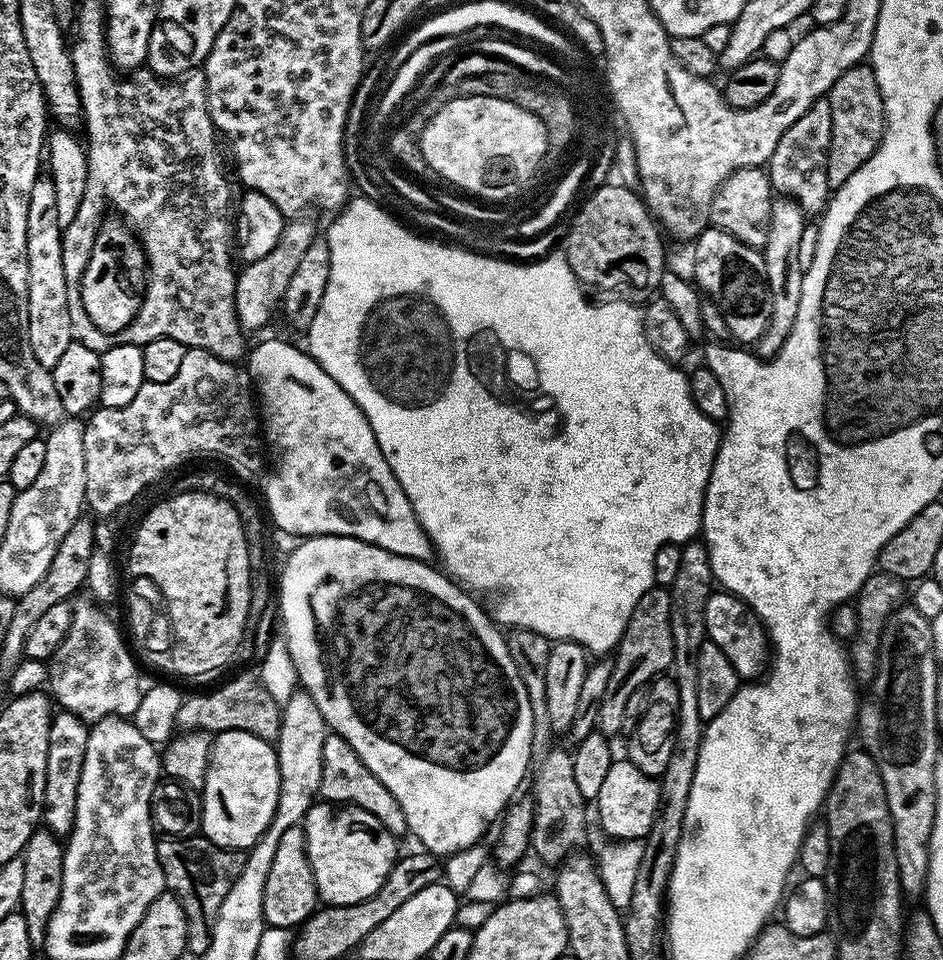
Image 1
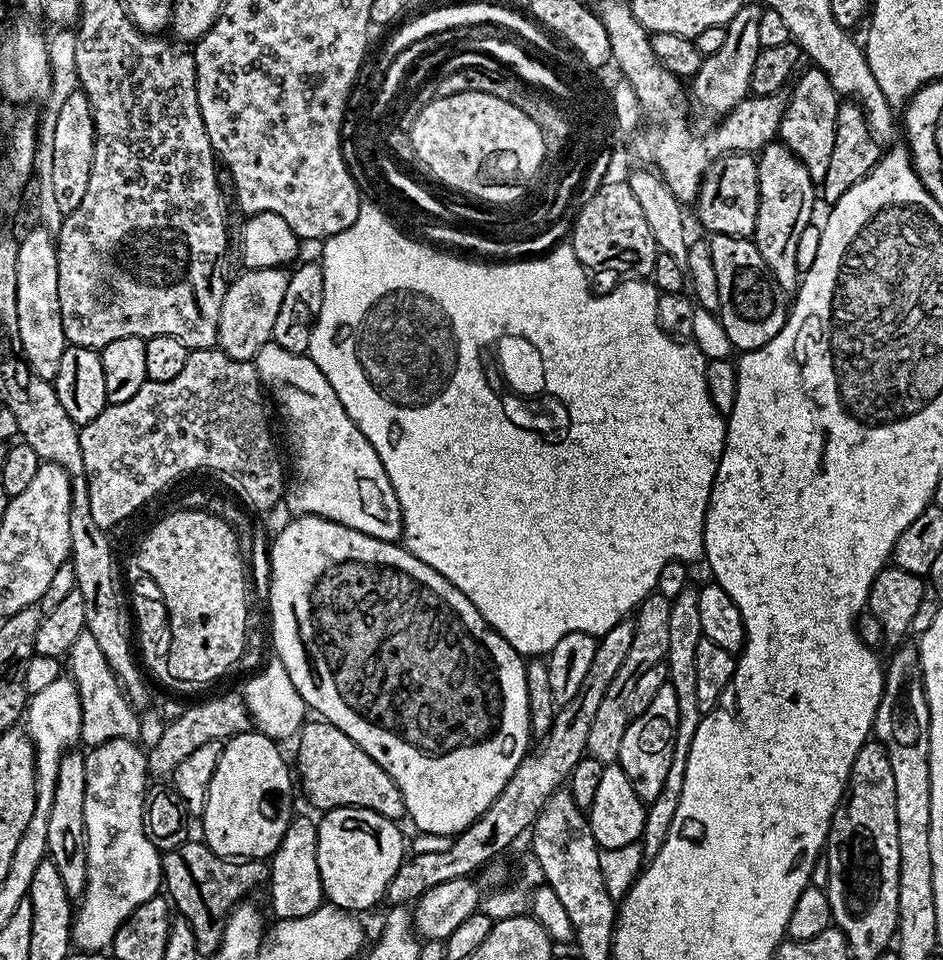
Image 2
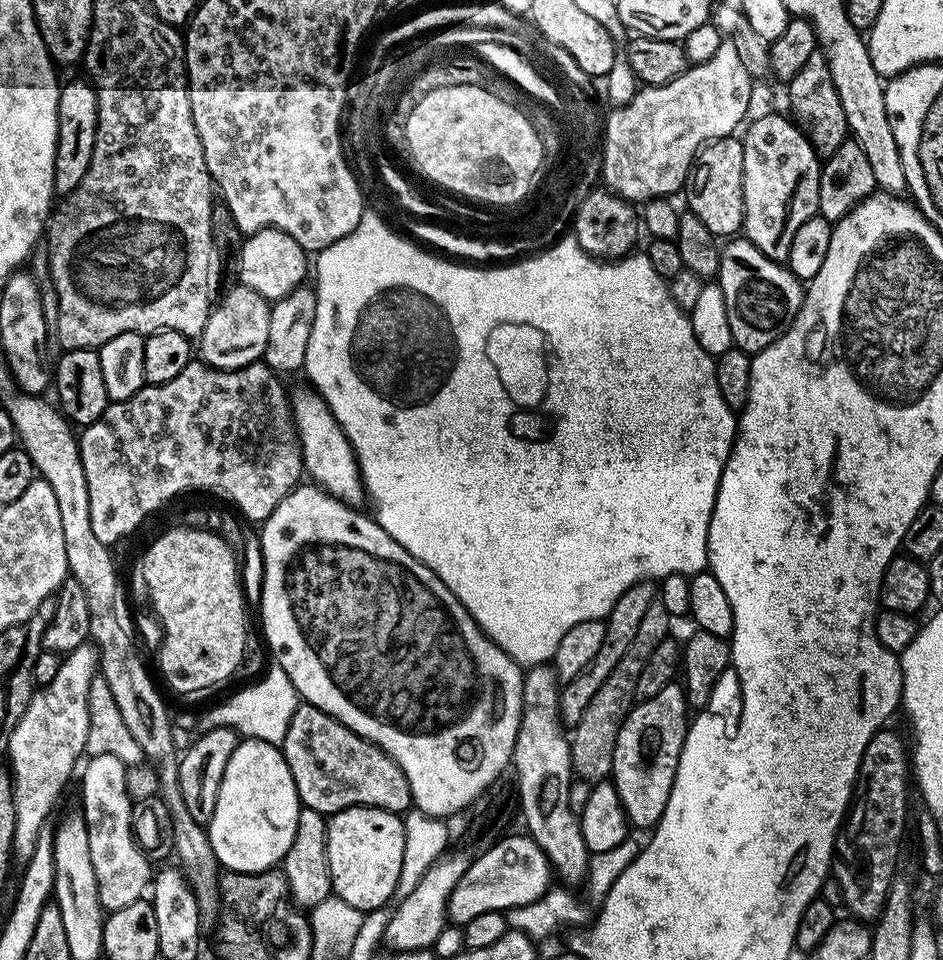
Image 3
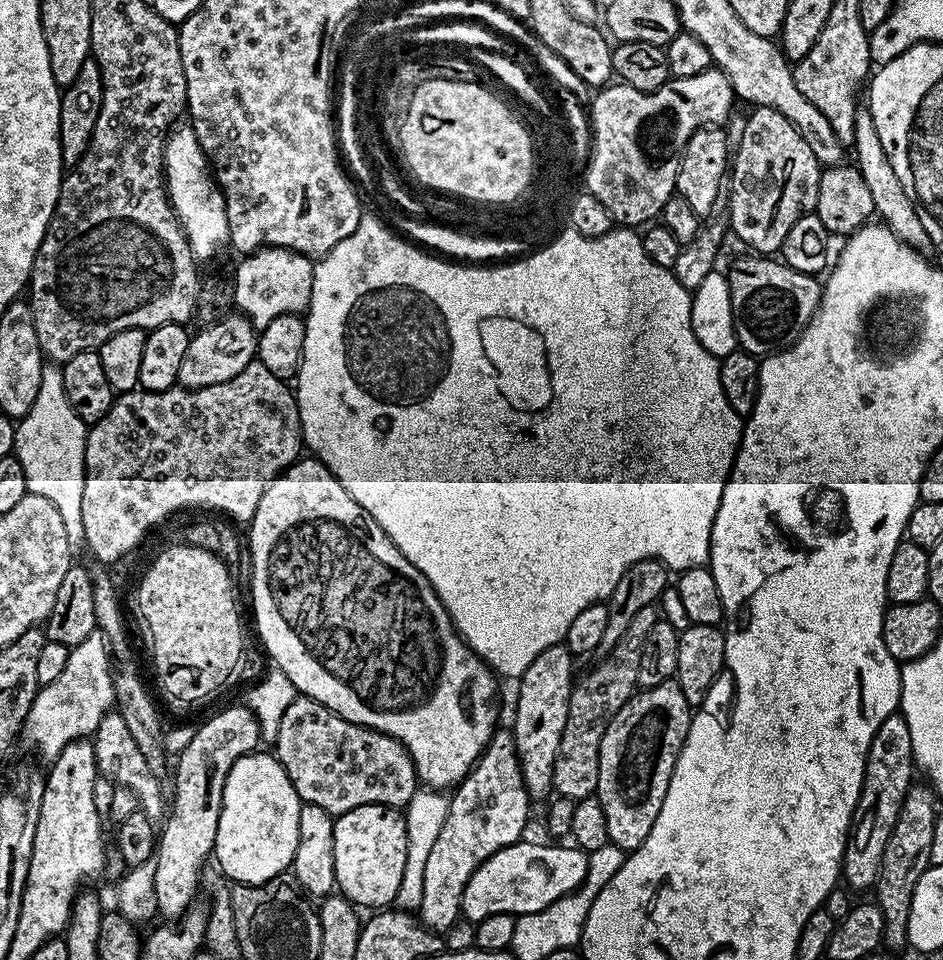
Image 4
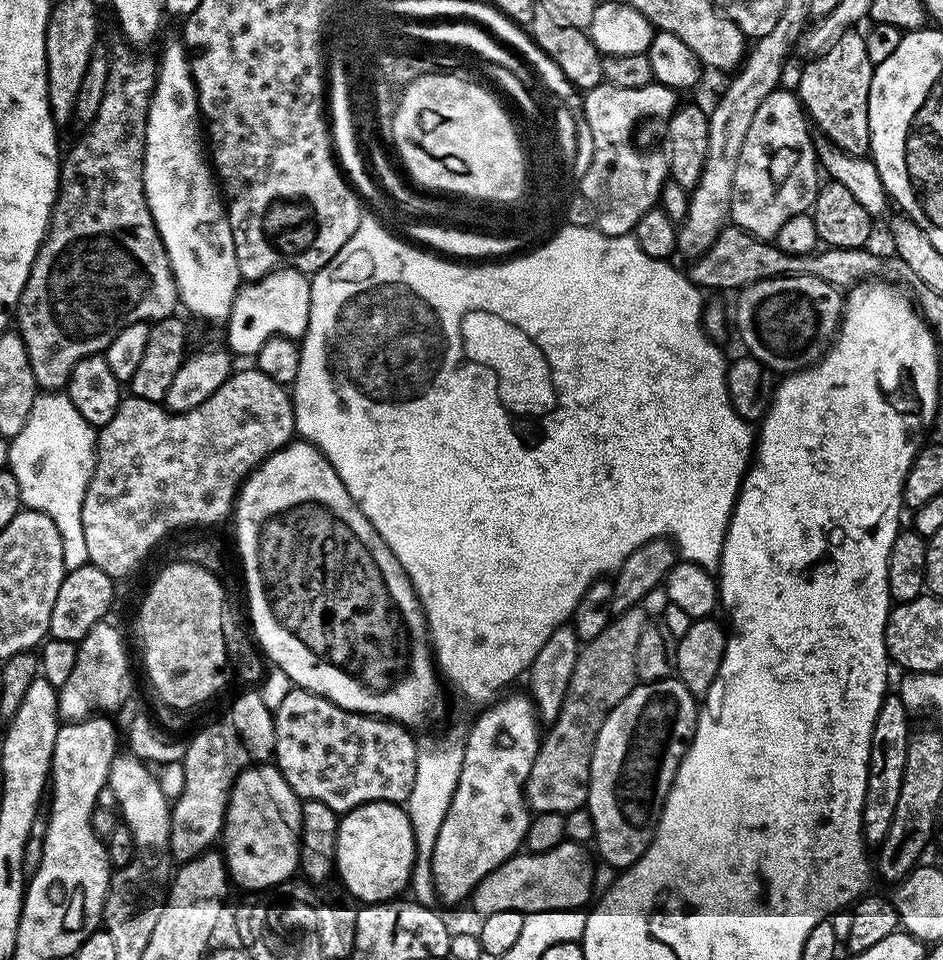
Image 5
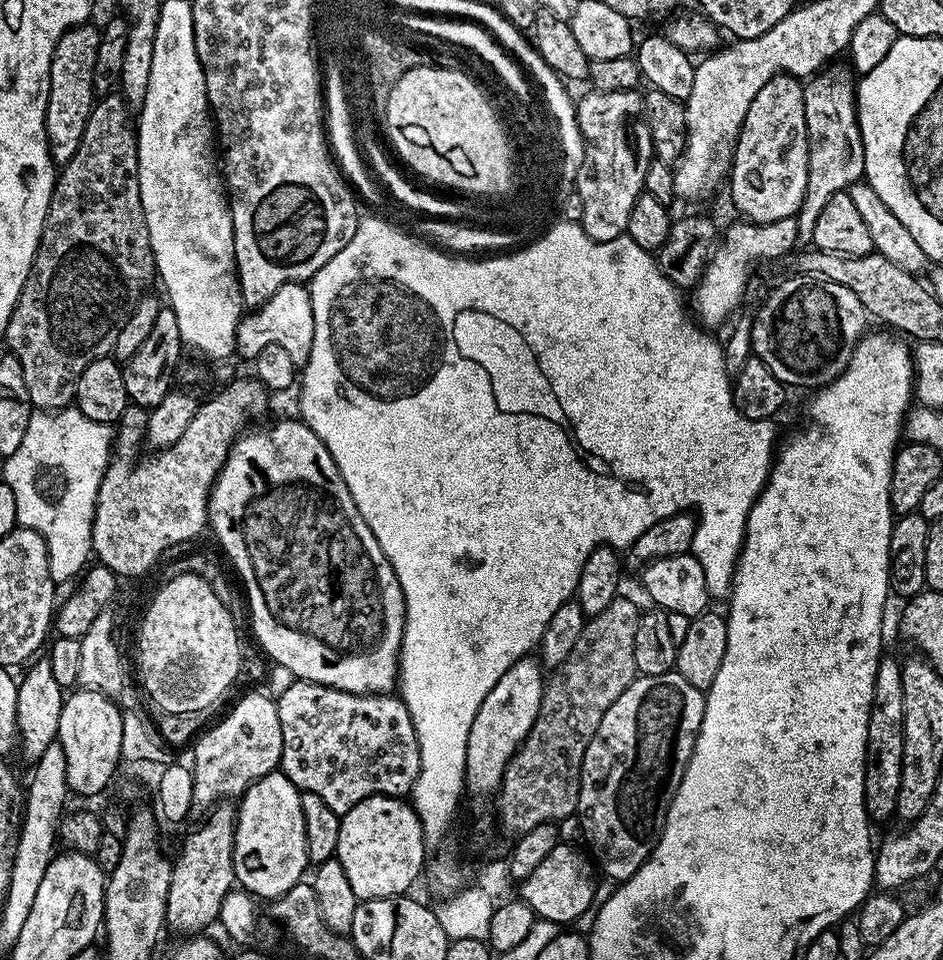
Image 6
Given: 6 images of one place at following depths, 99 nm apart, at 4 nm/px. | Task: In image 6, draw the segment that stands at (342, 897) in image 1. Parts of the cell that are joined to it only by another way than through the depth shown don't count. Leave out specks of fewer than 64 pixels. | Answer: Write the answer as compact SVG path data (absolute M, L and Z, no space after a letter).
M371 796L343 813L335 859L342 862L357 901L405 895L426 868L422 826L411 803L394 796Z

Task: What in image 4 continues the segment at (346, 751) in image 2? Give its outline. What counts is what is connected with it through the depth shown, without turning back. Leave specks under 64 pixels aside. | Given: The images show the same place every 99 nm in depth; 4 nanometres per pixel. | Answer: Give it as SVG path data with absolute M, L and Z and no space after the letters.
M303 694L297 695L294 702L290 702L286 714L282 718L282 726L278 726L278 738L274 742L274 755L279 760L280 765L286 770L286 774L290 778L290 782L294 786L294 790L300 795L301 801L305 804L313 804L314 806L322 806L322 810L339 814L341 812L349 812L358 806L366 806L367 804L384 804L388 808L397 810L403 809L410 802L410 798L418 791L418 777L416 767L410 758L410 754L402 746L402 742L398 742L392 736L387 736L381 732L375 732L373 728L367 728L361 724L350 722L346 718L342 718L334 710L330 710L326 706L322 706L322 702L311 700L309 696Z

